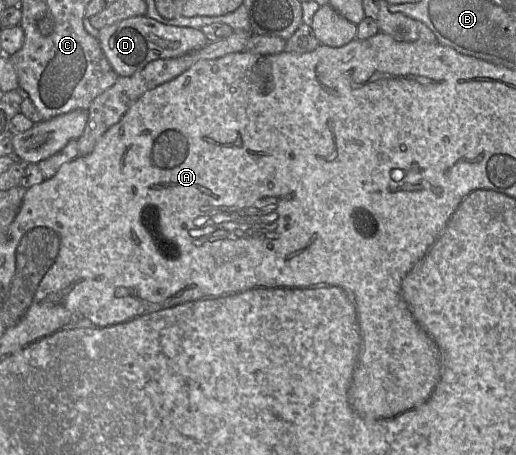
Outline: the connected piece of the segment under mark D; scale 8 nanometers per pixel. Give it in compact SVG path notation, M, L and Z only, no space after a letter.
M134 16L101 28L97 40L118 76L128 77L151 61L183 56L209 42L201 29L165 25L147 16Z

